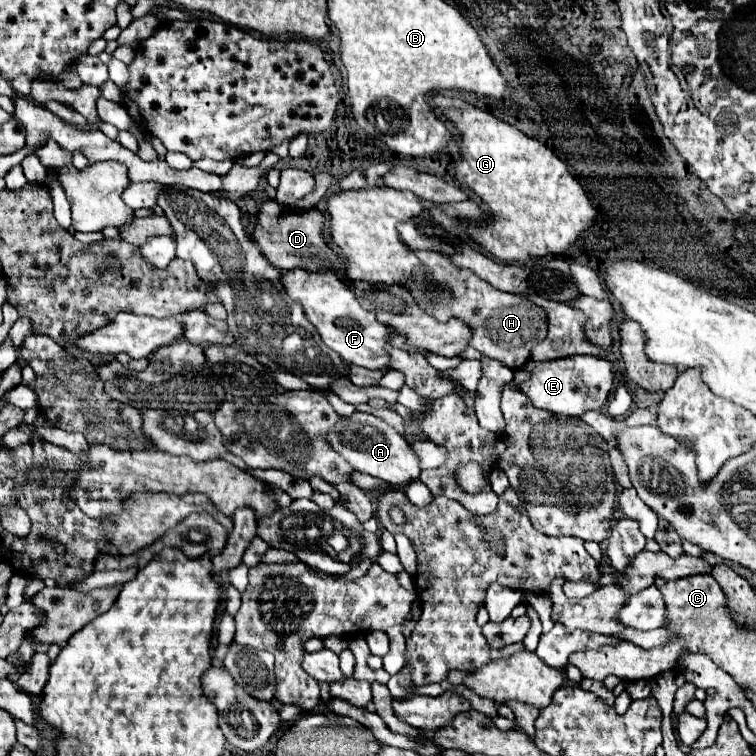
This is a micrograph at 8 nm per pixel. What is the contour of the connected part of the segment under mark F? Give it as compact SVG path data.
M293 268L283 272L279 280L287 296L303 306L307 320L317 328L321 340L345 362L369 370L381 370L387 366L387 354L383 354L383 346L387 346L387 336L391 334L391 330L379 324L375 320L375 314L371 314L359 304L355 294L335 272L307 272L303 268Z

